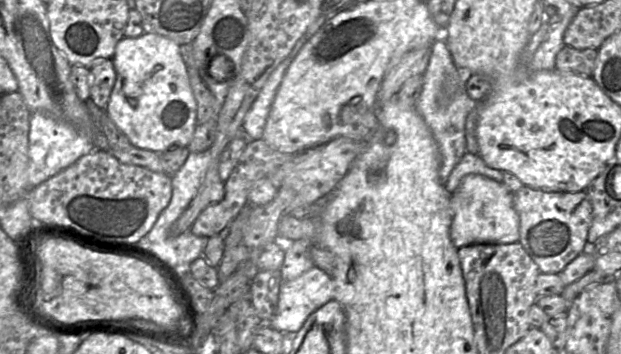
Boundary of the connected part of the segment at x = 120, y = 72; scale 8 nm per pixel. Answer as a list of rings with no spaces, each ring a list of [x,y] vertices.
[[[144,32],[137,38],[124,36],[111,60],[116,80],[105,113],[131,145],[155,153],[188,147],[197,125],[197,104],[180,46],[154,33]]]

